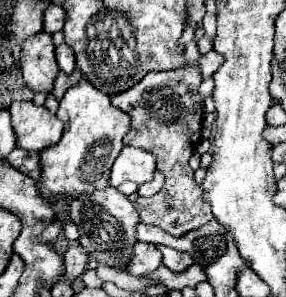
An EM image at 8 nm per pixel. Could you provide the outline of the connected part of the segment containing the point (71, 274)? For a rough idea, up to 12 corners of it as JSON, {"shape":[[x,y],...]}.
{"shape":[[71,246],[63,256],[63,276],[75,280],[87,268],[87,252]]}

